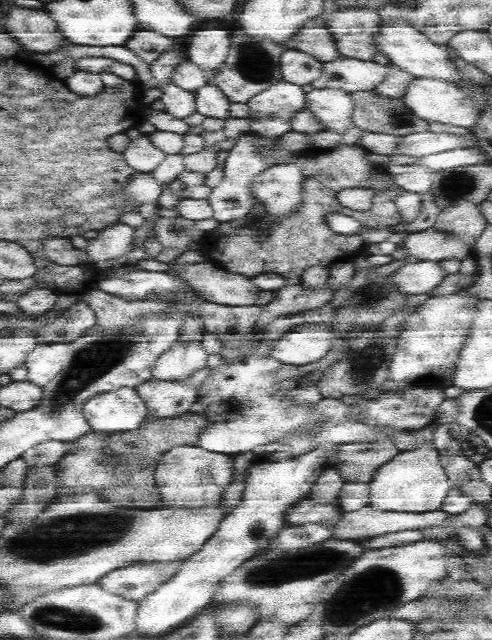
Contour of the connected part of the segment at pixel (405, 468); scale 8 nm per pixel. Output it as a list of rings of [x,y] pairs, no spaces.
[[[409,449],[399,451],[389,463],[381,465],[375,473],[371,487],[371,505],[381,511],[405,511],[405,513],[425,513],[435,511],[443,505],[447,493],[453,489],[451,479],[441,465],[439,451],[433,449]]]

